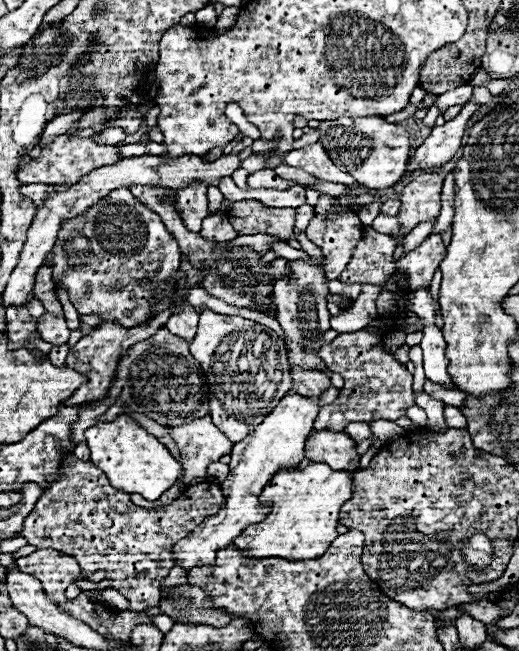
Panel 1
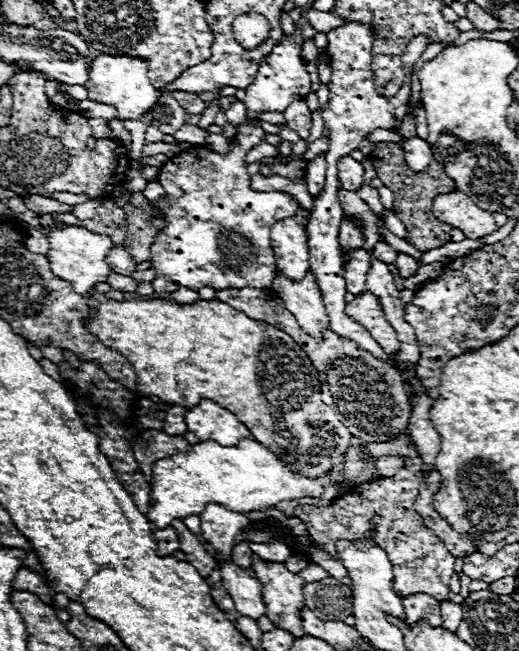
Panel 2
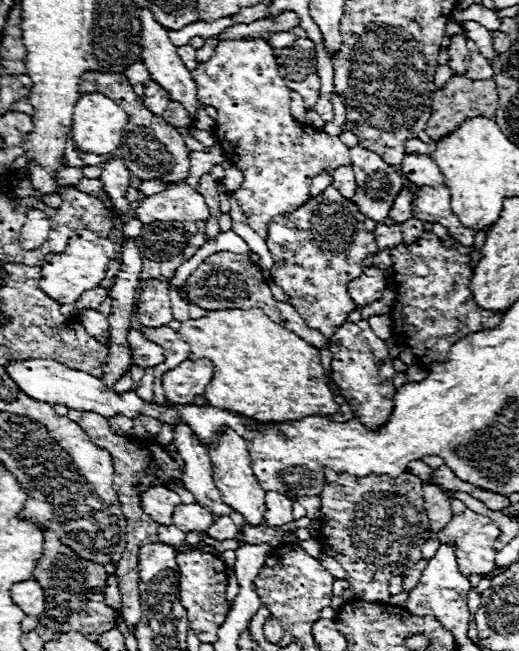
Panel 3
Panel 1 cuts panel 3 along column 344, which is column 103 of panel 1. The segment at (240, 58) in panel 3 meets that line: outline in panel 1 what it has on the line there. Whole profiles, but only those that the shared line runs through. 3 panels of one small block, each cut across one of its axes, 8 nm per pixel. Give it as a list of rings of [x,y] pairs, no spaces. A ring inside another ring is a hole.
[[[62,134],[54,138],[48,150],[42,150],[42,156],[38,160],[32,160],[18,170],[18,180],[22,180],[22,184],[76,184],[86,172],[102,168],[102,164],[116,162],[116,158],[118,154],[114,146],[100,146],[90,138],[68,140],[66,134]]]

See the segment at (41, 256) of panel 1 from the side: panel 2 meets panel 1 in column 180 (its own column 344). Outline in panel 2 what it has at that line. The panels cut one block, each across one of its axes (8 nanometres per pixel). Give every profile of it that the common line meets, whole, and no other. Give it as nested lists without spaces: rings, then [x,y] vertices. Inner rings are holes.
[[[344,156],[338,160],[338,178],[340,178],[340,184],[344,190],[356,192],[364,184],[362,174],[364,174],[364,168],[358,160],[354,160],[350,156]]]

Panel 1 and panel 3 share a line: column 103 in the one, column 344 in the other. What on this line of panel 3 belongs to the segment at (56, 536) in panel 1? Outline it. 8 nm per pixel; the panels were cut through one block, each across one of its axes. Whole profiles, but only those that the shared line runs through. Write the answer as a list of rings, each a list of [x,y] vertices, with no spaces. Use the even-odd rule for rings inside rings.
[[[324,468],[324,492],[320,508],[320,536],[324,554],[334,558],[348,574],[354,594],[362,600],[384,604],[388,602],[388,580],[402,574],[408,564],[422,558],[418,546],[430,538],[430,520],[424,510],[424,484],[414,474],[390,476],[348,476]],[[378,524],[378,526],[372,526]],[[402,564],[402,566],[392,566]]]

